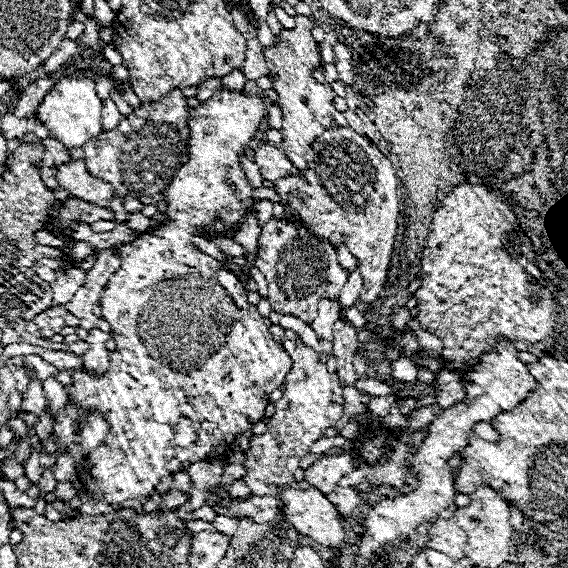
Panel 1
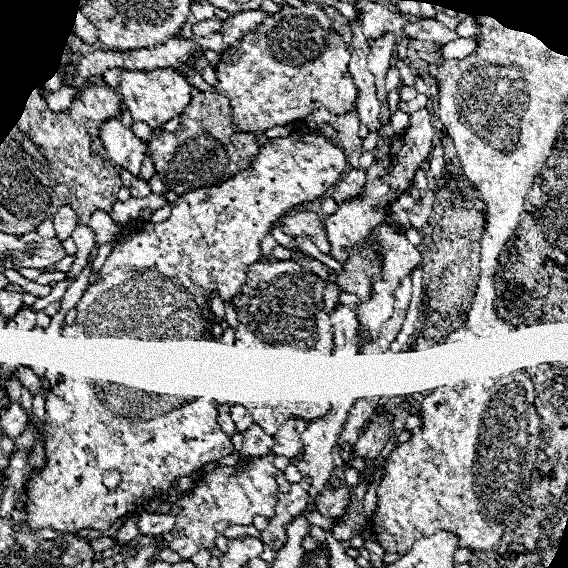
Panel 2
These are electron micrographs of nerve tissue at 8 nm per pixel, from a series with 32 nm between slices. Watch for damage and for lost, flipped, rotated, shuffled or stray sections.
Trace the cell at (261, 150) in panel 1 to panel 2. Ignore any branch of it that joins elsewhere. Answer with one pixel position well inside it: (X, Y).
(303, 224)

